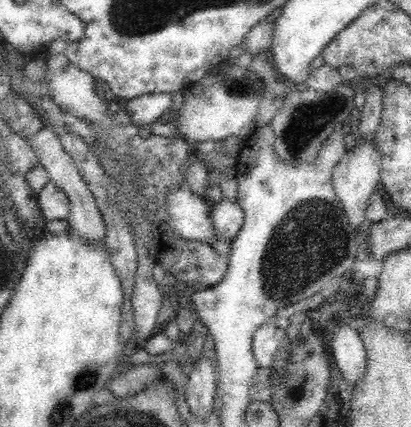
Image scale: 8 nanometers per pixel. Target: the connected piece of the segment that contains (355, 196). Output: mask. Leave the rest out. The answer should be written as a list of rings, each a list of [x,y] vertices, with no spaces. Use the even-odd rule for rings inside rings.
[[[366,142],[359,146],[354,146],[344,156],[343,160],[337,165],[332,176],[333,190],[336,199],[342,204],[344,213],[348,217],[350,226],[355,233],[362,230],[365,226],[365,214],[370,198],[376,193],[381,192],[379,185],[381,180],[381,162],[380,153],[376,151],[376,147],[372,142]]]

